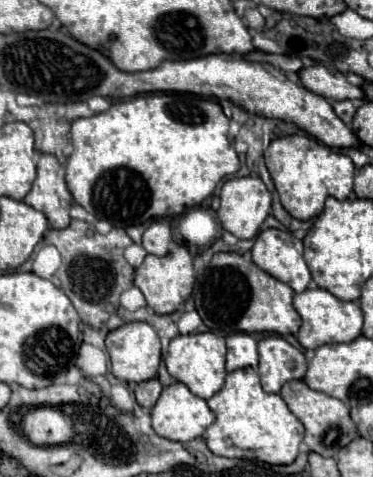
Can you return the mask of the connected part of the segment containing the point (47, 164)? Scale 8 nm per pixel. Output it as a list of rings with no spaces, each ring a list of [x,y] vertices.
[[[54,155],[38,157],[38,175],[24,203],[44,213],[52,229],[68,227],[72,195],[64,183],[64,167]]]

